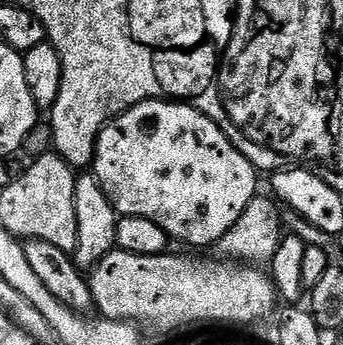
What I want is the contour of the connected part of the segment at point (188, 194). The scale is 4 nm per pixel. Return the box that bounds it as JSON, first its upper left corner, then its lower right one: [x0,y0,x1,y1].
[92,98,260,248]

